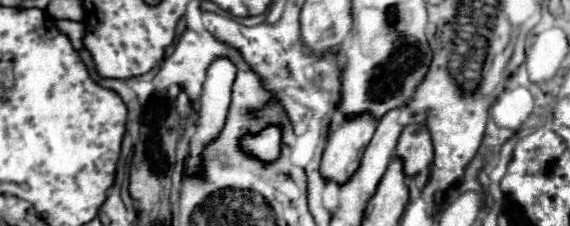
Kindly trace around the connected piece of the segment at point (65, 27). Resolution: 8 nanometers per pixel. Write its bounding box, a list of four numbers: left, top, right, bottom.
[56,20,84,50]

